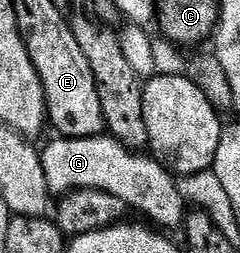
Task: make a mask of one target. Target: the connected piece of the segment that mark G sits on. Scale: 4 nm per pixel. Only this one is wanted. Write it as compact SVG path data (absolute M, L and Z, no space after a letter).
M106 133L88 139L55 137L47 148L42 148L41 158L47 190L52 196L62 197L77 189L101 189L121 197L121 201L125 201L132 212L140 211L148 215L156 228L179 229L185 222L185 200L179 192L176 176L150 154L136 153L122 147Z

